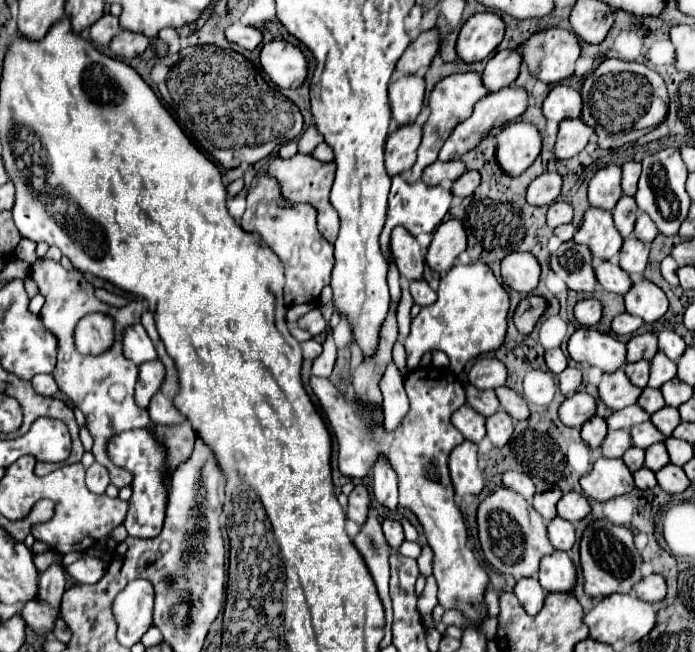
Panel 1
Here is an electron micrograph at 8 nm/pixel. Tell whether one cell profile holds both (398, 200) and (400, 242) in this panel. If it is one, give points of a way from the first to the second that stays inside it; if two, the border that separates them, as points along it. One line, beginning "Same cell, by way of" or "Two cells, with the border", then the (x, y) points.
Two cells, with the border (390, 251), (390, 235), (392, 234), (392, 231), (396, 229), (397, 226), (402, 227), (402, 229), (408, 230), (413, 236), (416, 237)

